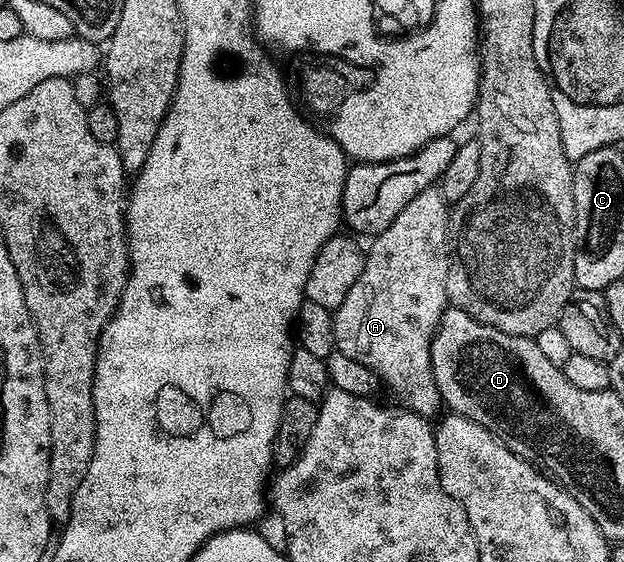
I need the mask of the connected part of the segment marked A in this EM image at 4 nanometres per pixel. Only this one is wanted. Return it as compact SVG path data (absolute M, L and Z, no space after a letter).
M440 187L415 194L399 218L372 237L373 245L365 252L363 274L343 298L343 306L332 312L323 306L302 303L295 321L300 347L324 361L336 349L347 358L355 358L355 362L363 362L384 387L389 387L400 407L433 418L443 408L433 381L431 342L449 304L450 232L451 208Z

